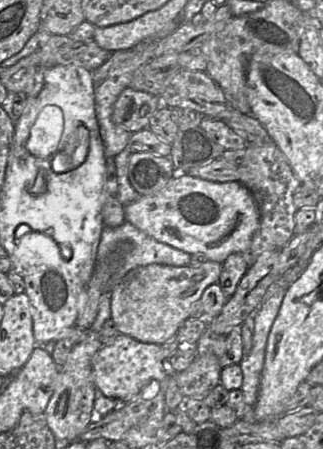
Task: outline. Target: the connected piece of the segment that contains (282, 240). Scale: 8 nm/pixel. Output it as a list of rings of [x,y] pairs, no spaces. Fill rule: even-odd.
[[[274,142],[264,146],[247,145],[245,149],[245,160],[238,167],[239,182],[252,193],[259,211],[259,227],[248,252],[249,267],[263,252],[282,250],[293,238],[295,215],[298,211],[293,196],[301,182],[295,177],[287,158]]]

